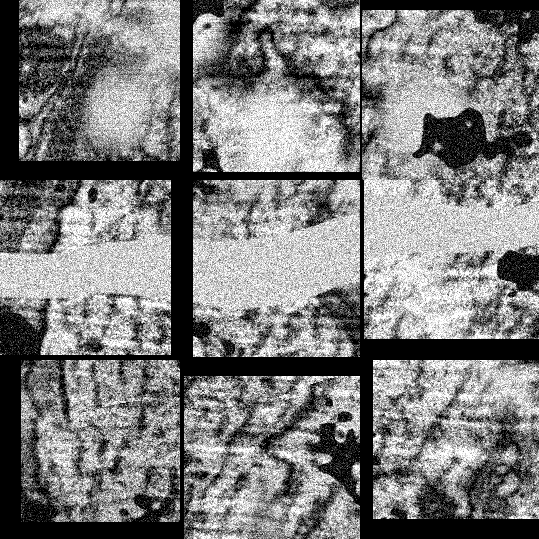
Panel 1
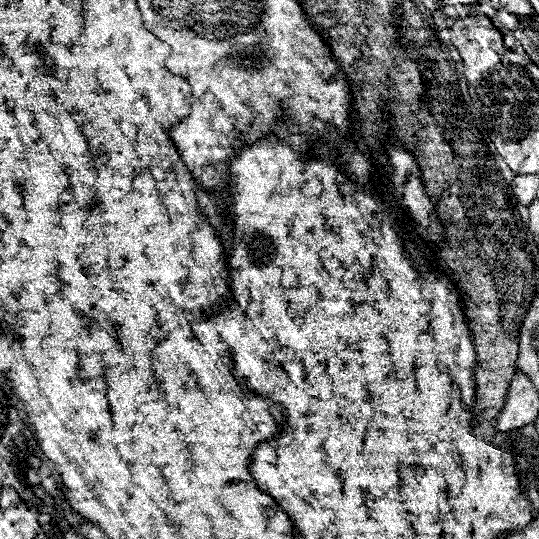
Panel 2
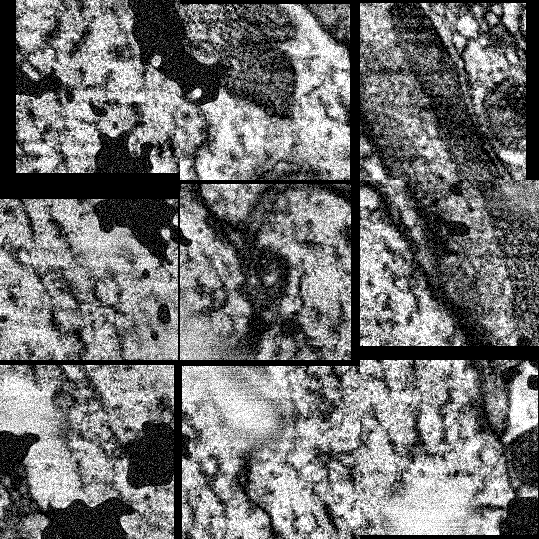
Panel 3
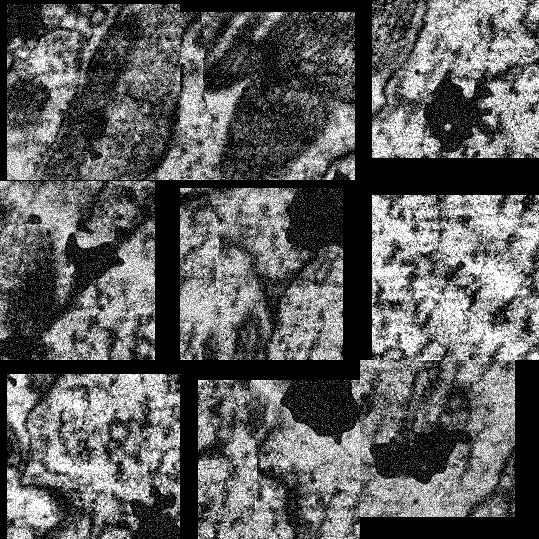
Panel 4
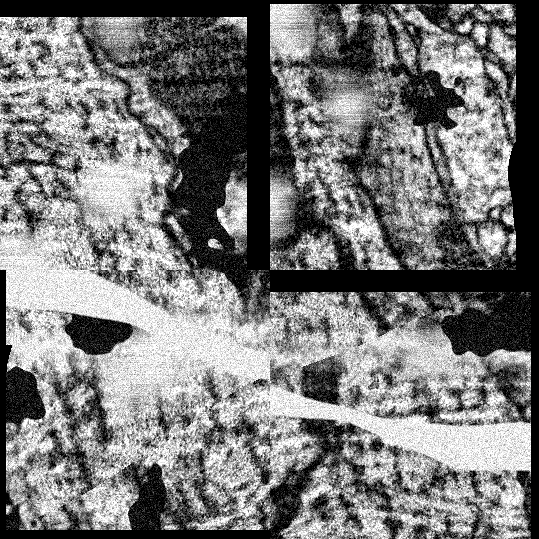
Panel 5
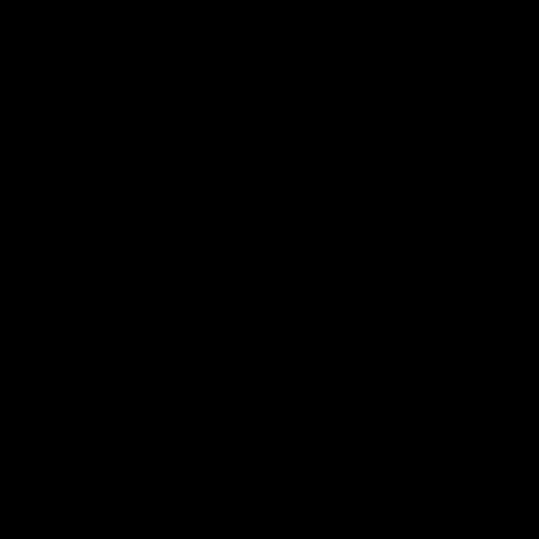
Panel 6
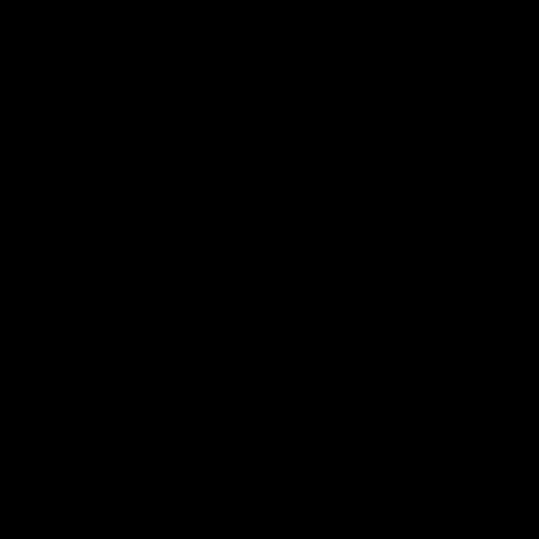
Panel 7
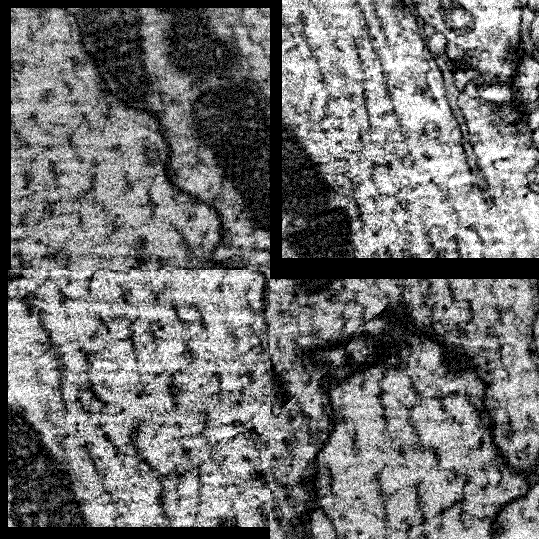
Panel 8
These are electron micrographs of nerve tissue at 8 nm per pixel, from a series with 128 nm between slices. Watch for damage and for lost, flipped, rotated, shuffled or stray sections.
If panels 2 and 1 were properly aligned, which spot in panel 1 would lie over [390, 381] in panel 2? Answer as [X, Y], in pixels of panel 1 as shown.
[155, 381]

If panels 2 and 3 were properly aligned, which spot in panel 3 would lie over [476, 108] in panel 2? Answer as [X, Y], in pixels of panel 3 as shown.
[483, 118]

